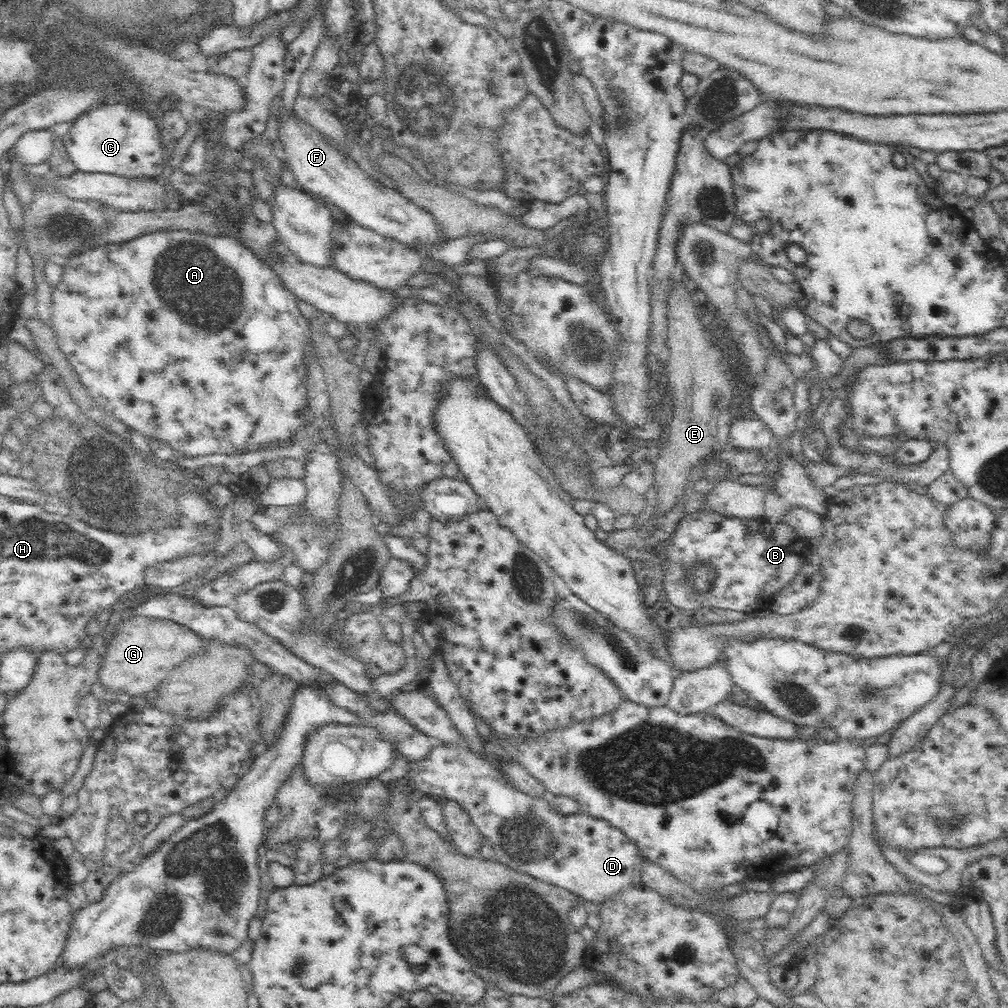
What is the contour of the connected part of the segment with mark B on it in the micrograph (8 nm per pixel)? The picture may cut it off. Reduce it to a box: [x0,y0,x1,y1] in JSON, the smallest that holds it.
[665,510,811,615]

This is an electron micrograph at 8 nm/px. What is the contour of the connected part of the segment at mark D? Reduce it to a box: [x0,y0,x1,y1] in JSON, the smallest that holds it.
[500,794,646,909]

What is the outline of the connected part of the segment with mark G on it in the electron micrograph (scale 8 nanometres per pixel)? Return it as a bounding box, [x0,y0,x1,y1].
[99,616,210,698]

